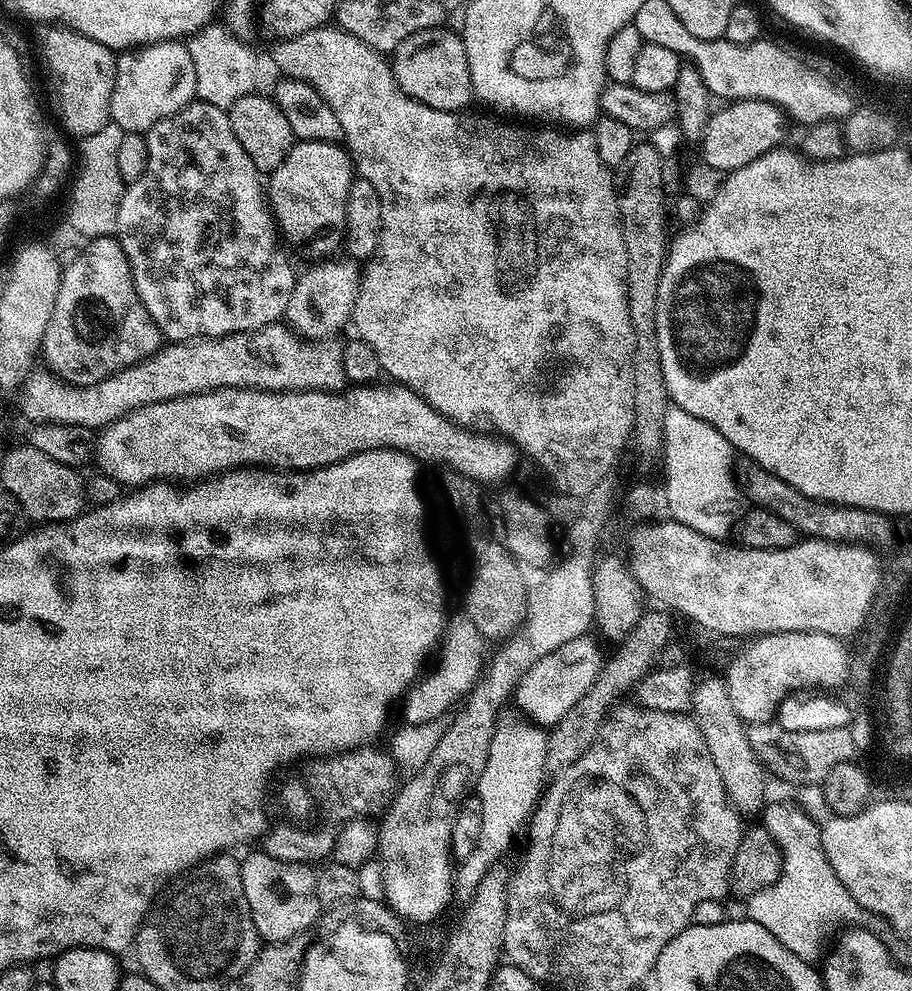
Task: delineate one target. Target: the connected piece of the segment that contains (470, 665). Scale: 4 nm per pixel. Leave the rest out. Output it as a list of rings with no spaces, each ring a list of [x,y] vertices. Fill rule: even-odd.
[[[457,614],[453,620],[451,617],[447,621],[442,643],[438,648],[440,661],[437,662],[436,669],[433,672],[425,671],[402,697],[403,723],[430,722],[436,716],[445,715],[449,711],[448,707],[451,709],[453,706],[459,705],[471,692],[486,667],[484,647],[486,647],[484,635],[478,630],[478,626],[474,626],[474,622],[470,622],[468,616]]]

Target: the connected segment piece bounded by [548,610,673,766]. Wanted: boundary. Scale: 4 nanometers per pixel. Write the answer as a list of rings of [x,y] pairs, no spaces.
[[[656,610],[660,612],[645,611],[637,622],[634,630],[617,648],[616,653],[612,657],[603,661],[602,667],[596,681],[590,686],[590,690],[586,690],[586,694],[582,694],[582,698],[578,698],[578,702],[574,702],[574,706],[570,706],[570,710],[566,710],[566,714],[556,724],[551,725],[548,732],[548,763],[552,766],[563,766],[572,764],[578,758],[582,758],[582,754],[586,754],[586,750],[595,742],[596,736],[600,732],[600,727],[604,725],[606,717],[609,715],[610,709],[614,702],[624,691],[631,689],[637,681],[641,680],[647,672],[652,671],[657,663],[661,649],[665,647],[672,639],[672,624],[668,621],[669,613],[664,610]]]

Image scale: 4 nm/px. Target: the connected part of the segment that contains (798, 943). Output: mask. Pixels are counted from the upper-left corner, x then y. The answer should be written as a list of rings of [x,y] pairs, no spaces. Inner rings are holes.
[[[776,800],[773,804],[768,802],[763,805],[763,816],[762,827],[783,850],[784,870],[778,882],[747,897],[747,919],[758,922],[758,926],[766,926],[766,930],[770,930],[770,934],[774,934],[786,950],[794,950],[798,958],[819,961],[822,956],[820,924],[840,924],[843,920],[852,920],[856,915],[861,915],[862,909],[858,902],[854,902],[850,890],[842,886],[838,874],[834,874],[834,866],[824,853],[821,825],[807,811],[803,812],[788,800]]]

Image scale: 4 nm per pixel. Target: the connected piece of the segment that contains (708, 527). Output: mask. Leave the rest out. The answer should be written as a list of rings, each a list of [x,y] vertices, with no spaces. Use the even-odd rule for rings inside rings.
[[[672,406],[668,409],[664,423],[662,460],[668,463],[666,500],[670,505],[671,519],[707,536],[727,537],[727,532],[731,528],[733,531],[742,512],[742,493],[733,476],[732,444],[726,442],[726,438],[722,438],[714,426],[702,422],[702,418]]]

